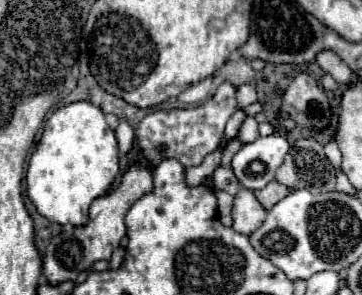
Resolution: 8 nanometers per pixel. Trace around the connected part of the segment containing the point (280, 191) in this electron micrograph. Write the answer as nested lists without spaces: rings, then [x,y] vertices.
[[[274,180],[274,182],[270,182],[264,190],[258,190],[258,192],[256,192],[256,198],[258,198],[258,202],[260,202],[266,210],[270,210],[270,208],[272,208],[278,200],[282,200],[286,194],[290,194],[290,190]]]

